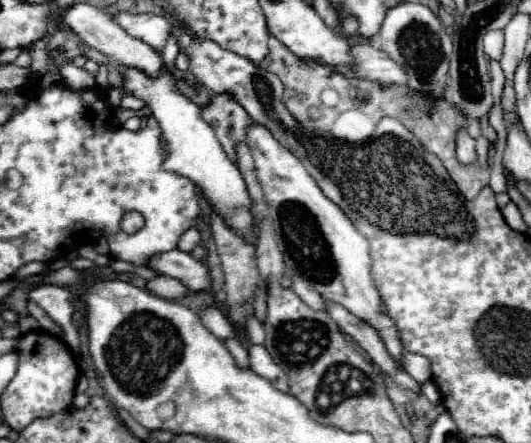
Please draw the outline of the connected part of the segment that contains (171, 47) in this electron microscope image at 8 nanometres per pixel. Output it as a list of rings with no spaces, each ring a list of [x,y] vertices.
[[[170,35],[170,37],[168,37],[168,43],[166,43],[164,51],[162,51],[162,57],[164,57],[164,61],[166,61],[168,67],[174,67],[174,59],[176,59],[178,51],[180,51],[180,47],[178,47],[178,43],[176,43],[176,37]]]

